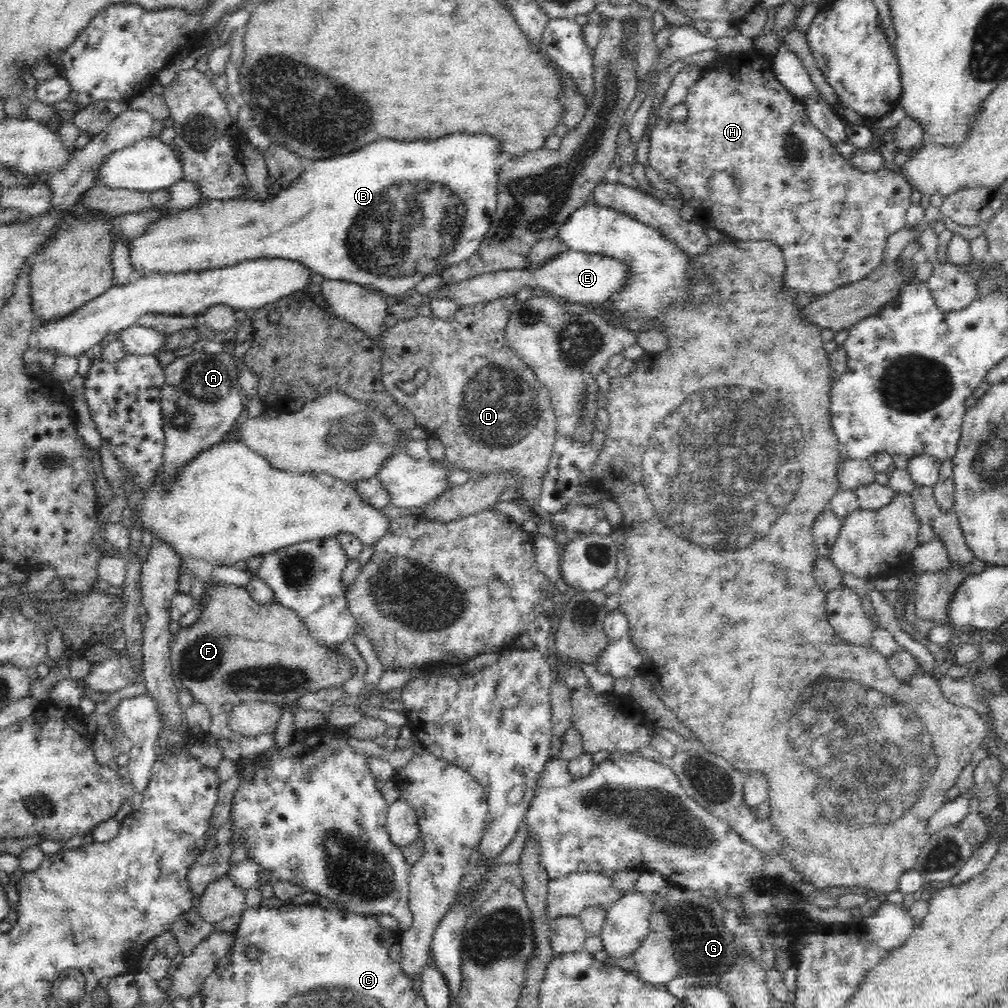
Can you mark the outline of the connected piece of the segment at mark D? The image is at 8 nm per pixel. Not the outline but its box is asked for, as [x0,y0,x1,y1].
[379,295,557,509]

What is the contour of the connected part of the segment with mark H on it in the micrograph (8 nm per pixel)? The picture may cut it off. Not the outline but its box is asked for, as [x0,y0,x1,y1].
[649,49,913,297]

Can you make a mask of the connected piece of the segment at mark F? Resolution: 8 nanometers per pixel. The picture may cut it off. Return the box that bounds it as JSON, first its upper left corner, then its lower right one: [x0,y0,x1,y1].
[172,584,357,714]

